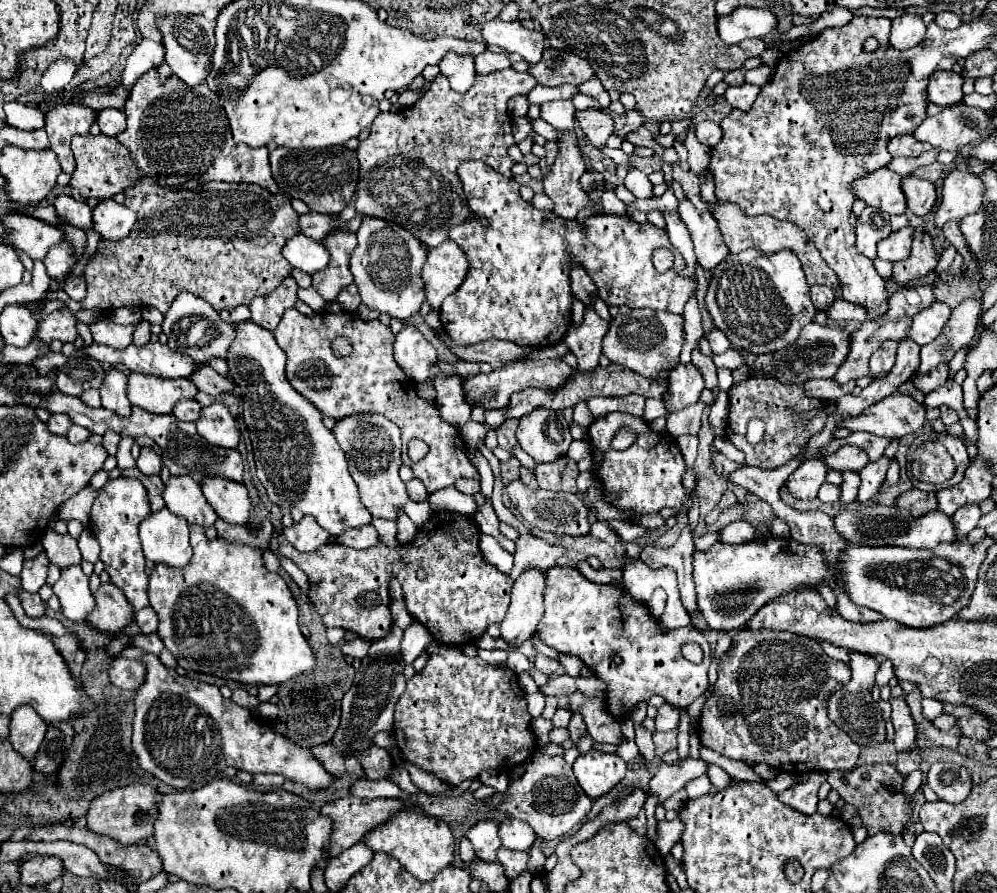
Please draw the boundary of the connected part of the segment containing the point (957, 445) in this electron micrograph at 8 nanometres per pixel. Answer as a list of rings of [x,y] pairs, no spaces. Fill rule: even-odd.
[[[933,433],[933,439],[937,439],[939,443],[943,443],[943,445],[945,445],[945,449],[949,451],[949,455],[953,457],[953,461],[955,461],[955,465],[957,465],[955,475],[945,483],[945,487],[953,487],[953,485],[957,485],[957,483],[963,479],[965,467],[969,465],[967,449],[965,449],[965,445],[961,443],[961,439],[949,439],[949,437],[941,435],[941,433],[939,433],[939,435],[935,435],[935,433]]]

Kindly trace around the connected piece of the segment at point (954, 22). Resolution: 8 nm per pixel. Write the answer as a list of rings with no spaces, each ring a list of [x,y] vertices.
[[[945,11],[945,13],[937,13],[935,23],[937,23],[937,25],[941,25],[943,29],[957,29],[957,27],[961,25],[961,17],[959,17],[959,15],[955,15],[955,13]]]

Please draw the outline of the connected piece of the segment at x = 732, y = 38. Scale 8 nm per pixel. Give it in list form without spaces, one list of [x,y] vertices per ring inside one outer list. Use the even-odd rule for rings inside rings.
[[[737,7],[731,15],[717,17],[717,31],[723,43],[735,45],[751,37],[765,37],[777,29],[777,15],[769,9]]]

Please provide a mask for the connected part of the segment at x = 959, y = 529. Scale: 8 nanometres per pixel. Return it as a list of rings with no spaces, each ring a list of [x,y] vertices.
[[[965,505],[961,507],[955,515],[953,515],[953,529],[955,529],[955,535],[959,539],[965,539],[969,531],[973,531],[977,527],[981,519],[981,513],[979,513],[979,507],[977,505]]]

